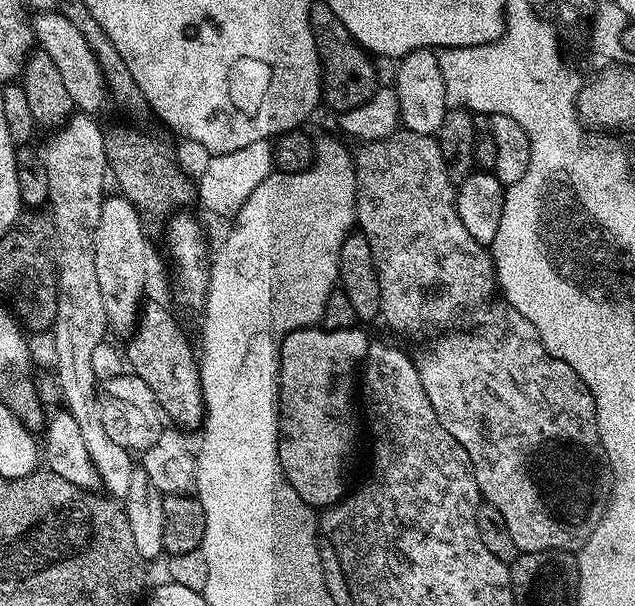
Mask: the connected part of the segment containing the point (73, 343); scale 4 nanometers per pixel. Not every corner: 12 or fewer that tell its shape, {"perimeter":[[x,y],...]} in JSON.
{"perimeter":[[72,113],[41,154],[55,222],[55,370],[102,489],[121,500],[132,451],[93,415],[93,348],[109,334],[95,229],[105,130]]}

